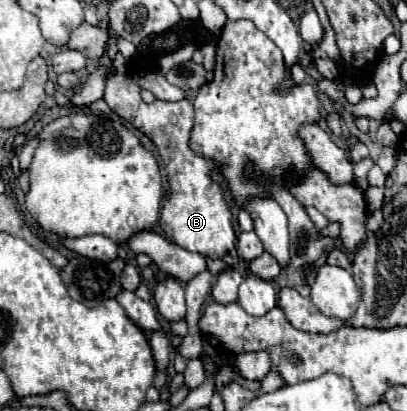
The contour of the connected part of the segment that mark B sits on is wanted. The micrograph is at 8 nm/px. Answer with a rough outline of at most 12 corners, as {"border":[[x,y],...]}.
{"border":[[116,72],[104,102],[158,148],[170,198],[160,226],[206,258],[236,246],[232,214],[188,146],[188,100],[146,104]]}

